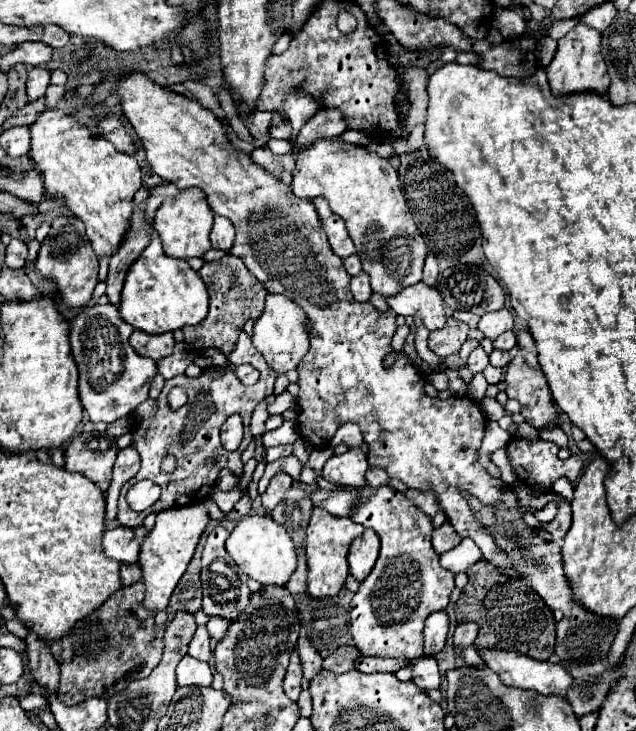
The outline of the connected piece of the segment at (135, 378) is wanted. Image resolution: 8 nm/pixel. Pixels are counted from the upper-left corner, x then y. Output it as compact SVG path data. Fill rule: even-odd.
M96 304L90 308L82 308L80 314L76 314L68 324L72 356L80 372L80 402L88 412L90 422L110 424L118 418L130 416L136 406L148 398L152 378L156 376L156 362L150 358L142 358L128 342L134 328L122 320L114 304Z

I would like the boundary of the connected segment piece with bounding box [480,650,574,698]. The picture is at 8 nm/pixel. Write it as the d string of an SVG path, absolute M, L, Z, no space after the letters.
M502 650L480 652L480 656L488 664L488 668L494 670L508 686L536 690L546 696L554 694L560 698L566 698L566 694L572 690L574 678L566 668L562 668L562 664L538 662L530 660L528 656Z

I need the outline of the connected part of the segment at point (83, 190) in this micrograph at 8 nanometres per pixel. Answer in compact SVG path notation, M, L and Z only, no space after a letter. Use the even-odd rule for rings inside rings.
M56 108L42 110L28 128L30 156L44 178L46 192L66 198L72 214L84 222L86 234L98 256L112 254L128 228L132 214L130 200L142 186L140 164L134 156L118 152L104 136L94 134L74 116Z

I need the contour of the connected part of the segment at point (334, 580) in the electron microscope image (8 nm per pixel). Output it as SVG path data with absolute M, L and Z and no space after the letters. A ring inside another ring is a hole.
M322 508L312 510L308 536L306 536L306 560L308 560L308 590L306 592L310 596L322 598L322 596L334 596L340 592L348 576L348 562L346 562L348 548L354 538L362 536L362 532L364 528L360 524L354 524L350 518L330 516Z

